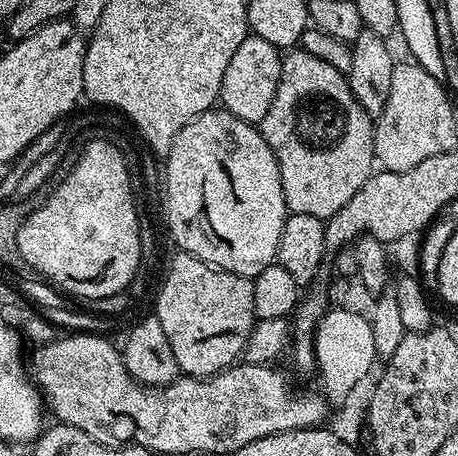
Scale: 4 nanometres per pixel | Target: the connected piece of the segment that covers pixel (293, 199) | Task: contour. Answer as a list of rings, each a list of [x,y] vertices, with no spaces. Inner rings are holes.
[[[292,49],[283,56],[278,93],[274,93],[274,105],[270,105],[270,113],[266,113],[258,126],[278,161],[282,193],[291,214],[306,213],[310,217],[327,221],[374,174],[373,116],[367,115],[362,105],[358,105],[348,84],[347,74],[334,69],[334,65],[326,65],[326,61],[314,57],[314,53]]]

